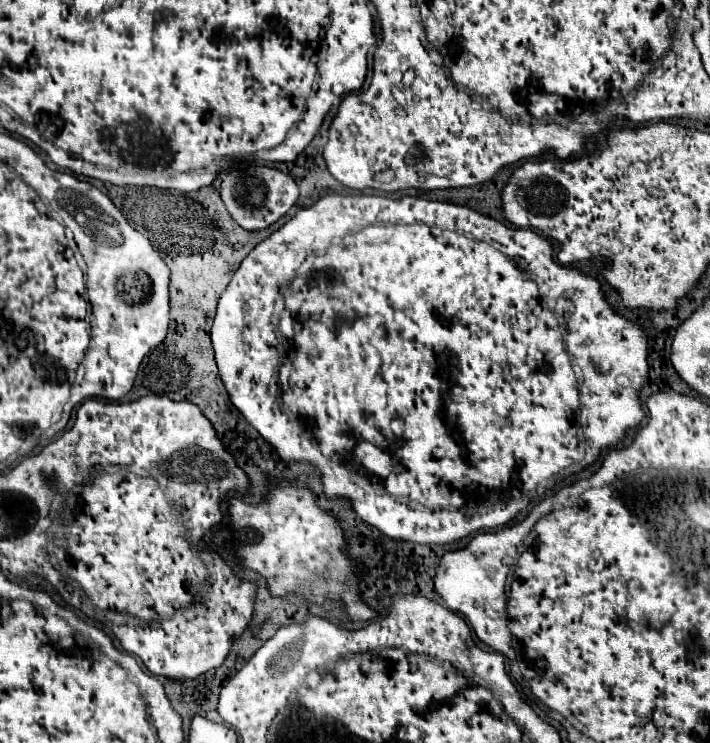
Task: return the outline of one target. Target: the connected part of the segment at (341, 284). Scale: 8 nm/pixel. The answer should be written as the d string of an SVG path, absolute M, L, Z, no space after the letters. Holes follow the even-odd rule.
M330 193L318 199L312 207L300 209L286 225L282 225L248 253L246 261L242 261L242 267L234 273L230 285L218 301L210 339L214 345L220 377L230 393L232 403L286 461L314 463L322 471L326 497L348 497L358 517L370 525L374 523L374 527L378 527L388 537L424 545L444 541L452 543L452 539L464 539L474 531L493 530L506 525L524 507L530 505L536 491L541 491L542 495L564 481L564 471L573 470L568 469L572 463L582 461L586 451L584 442L592 447L592 451L586 455L588 463L592 463L600 455L602 447L614 447L628 429L640 425L644 419L644 411L640 409L638 401L638 389L648 379L648 347L644 331L636 323L616 315L610 309L598 280L576 269L566 269L568 267L562 267L554 261L552 245L546 237L540 237L530 229L510 229L462 205L416 197L402 197L392 201L378 195L352 197ZM316 270L326 272L328 279L309 276ZM540 285L560 285L564 295L568 295L568 299L554 299L556 315L540 301ZM246 333L252 333L252 349L246 347L246 341L250 339L244 337ZM570 357L582 371L582 383L578 389L584 399L580 401Z

